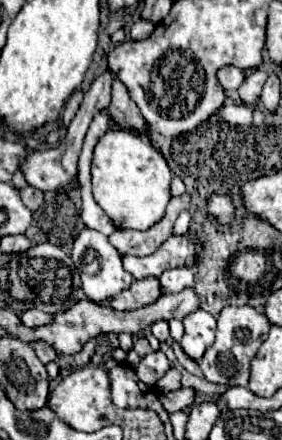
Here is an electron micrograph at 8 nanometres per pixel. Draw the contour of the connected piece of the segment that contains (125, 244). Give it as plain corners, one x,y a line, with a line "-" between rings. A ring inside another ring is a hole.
183,194
179,198
171,198
167,212
161,222
151,226
145,232
137,230
115,230
109,236
109,242
121,252
121,256
151,256
157,252
157,248
173,236
173,224
181,210
189,208
189,194

